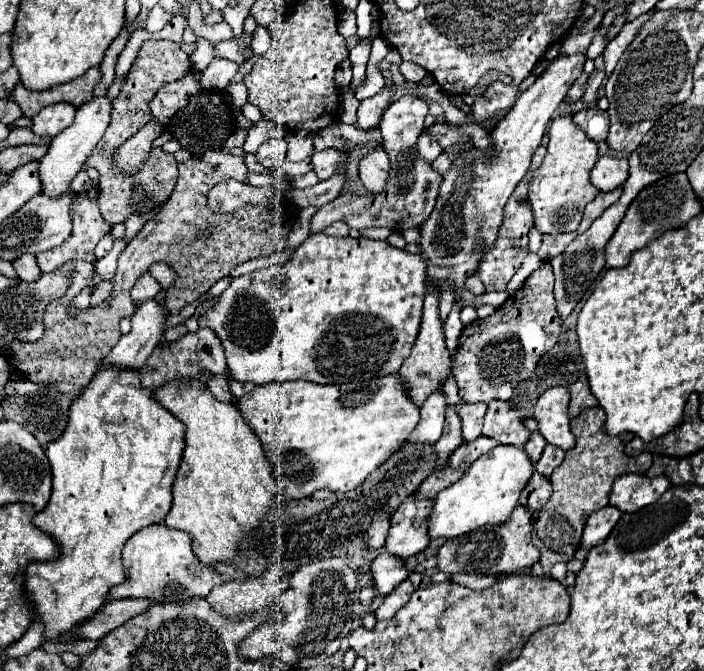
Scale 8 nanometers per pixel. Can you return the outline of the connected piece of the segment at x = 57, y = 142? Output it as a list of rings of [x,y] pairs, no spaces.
[[[95,98],[91,102],[85,102],[79,106],[77,116],[73,120],[73,126],[69,126],[65,132],[57,134],[57,138],[51,140],[49,152],[43,156],[43,160],[39,162],[39,178],[41,178],[41,192],[49,198],[59,198],[67,192],[71,192],[71,180],[77,176],[77,172],[83,170],[85,160],[91,156],[93,148],[97,146],[97,142],[101,140],[103,132],[109,126],[109,108],[111,108],[111,100],[109,98]]]

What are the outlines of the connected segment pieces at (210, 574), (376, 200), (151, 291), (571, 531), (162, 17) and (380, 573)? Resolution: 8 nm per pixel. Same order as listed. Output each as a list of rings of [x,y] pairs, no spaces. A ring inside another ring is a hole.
[[[157,524],[157,526],[147,526],[143,530],[139,530],[137,534],[131,536],[131,540],[125,544],[123,548],[123,568],[125,568],[125,582],[115,586],[111,590],[111,598],[115,600],[121,600],[121,598],[141,598],[141,596],[153,596],[153,600],[165,600],[165,602],[183,602],[183,600],[189,600],[189,598],[207,598],[207,594],[223,584],[223,582],[229,582],[233,579],[246,580],[249,576],[245,573],[231,568],[231,566],[218,563],[211,570],[209,566],[205,566],[191,550],[191,536],[185,534],[185,532],[179,532],[179,530],[171,530],[167,528],[165,524]]]
[[[407,94],[395,100],[381,116],[381,136],[383,148],[391,160],[391,170],[387,184],[377,194],[341,194],[333,202],[319,208],[319,212],[311,220],[311,234],[323,232],[333,222],[345,222],[349,228],[365,230],[365,228],[389,228],[395,230],[401,224],[401,230],[421,226],[427,216],[433,212],[437,190],[441,186],[441,174],[433,170],[433,166],[423,160],[417,152],[417,138],[423,132],[423,120],[429,112],[429,106],[423,98]]]
[[[139,278],[131,288],[131,298],[135,302],[143,302],[155,298],[159,292],[161,292],[161,284],[155,278]]]
[[[599,406],[587,408],[577,418],[571,420],[571,432],[577,438],[577,446],[565,452],[565,460],[561,462],[561,466],[555,468],[553,476],[549,478],[553,484],[553,496],[545,504],[545,508],[541,508],[535,524],[537,536],[543,540],[543,544],[567,556],[573,556],[575,550],[579,548],[581,534],[589,514],[609,504],[607,500],[613,480],[629,472],[645,474],[653,464],[653,456],[645,452],[639,456],[627,456],[625,440],[619,436],[609,436],[603,430],[603,424],[605,424],[605,412]]]
[[[159,4],[151,10],[151,14],[149,14],[149,18],[147,18],[147,30],[149,32],[159,32],[175,14],[179,14],[179,12],[167,12],[167,10],[163,10]]]
[[[385,550],[375,558],[371,572],[373,572],[375,588],[379,590],[381,596],[387,596],[395,586],[399,586],[409,576],[409,570],[405,568],[405,560]]]

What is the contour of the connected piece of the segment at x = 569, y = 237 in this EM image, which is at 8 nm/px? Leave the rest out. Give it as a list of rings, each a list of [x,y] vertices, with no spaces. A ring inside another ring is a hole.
[[[569,232],[569,234],[557,234],[557,236],[549,236],[549,234],[543,234],[543,246],[541,250],[537,252],[539,258],[543,260],[549,260],[557,254],[561,254],[573,240],[577,238],[577,232]]]

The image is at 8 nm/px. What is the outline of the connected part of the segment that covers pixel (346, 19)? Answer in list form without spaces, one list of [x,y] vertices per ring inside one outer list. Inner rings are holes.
[[[343,12],[339,16],[339,32],[345,38],[349,38],[351,34],[355,34],[355,28],[357,28],[357,24],[355,24],[355,12]]]

